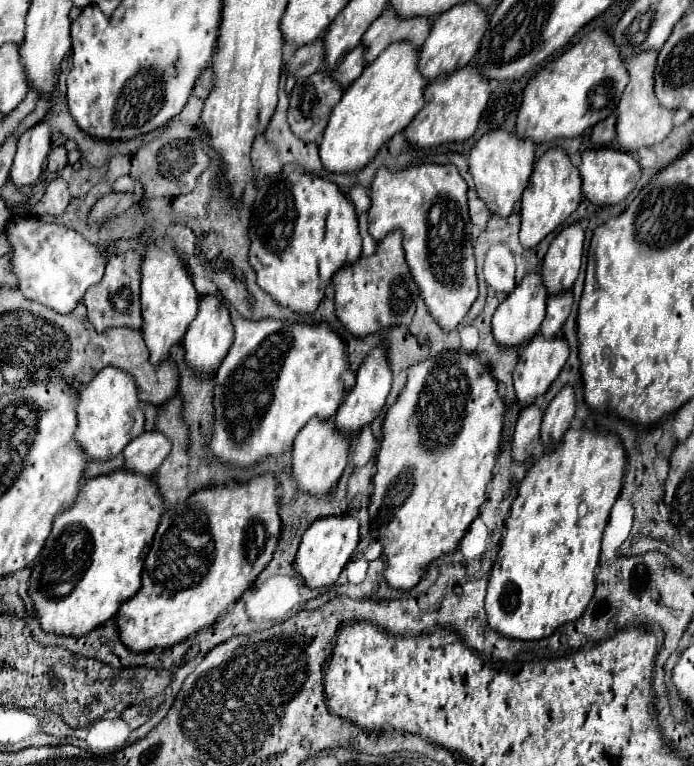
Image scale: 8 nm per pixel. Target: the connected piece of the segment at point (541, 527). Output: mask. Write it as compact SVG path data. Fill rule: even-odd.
M569 428L559 444L555 444L551 450L545 450L537 458L537 462L527 470L523 482L519 484L519 496L513 500L509 518L505 520L507 534L501 540L501 550L497 554L497 560L495 560L493 568L491 568L491 576L489 576L489 584L487 584L487 598L485 598L485 610L487 610L487 618L489 618L491 628L495 628L499 634L503 634L507 638L541 640L541 638L547 638L557 626L561 626L565 622L573 622L583 614L583 610L589 604L589 600L593 596L593 590L595 590L595 568L599 566L601 538L603 538L603 532L605 532L605 526L607 526L611 506L615 504L615 500L621 492L623 472L625 472L625 448L623 448L617 434L605 431Z

